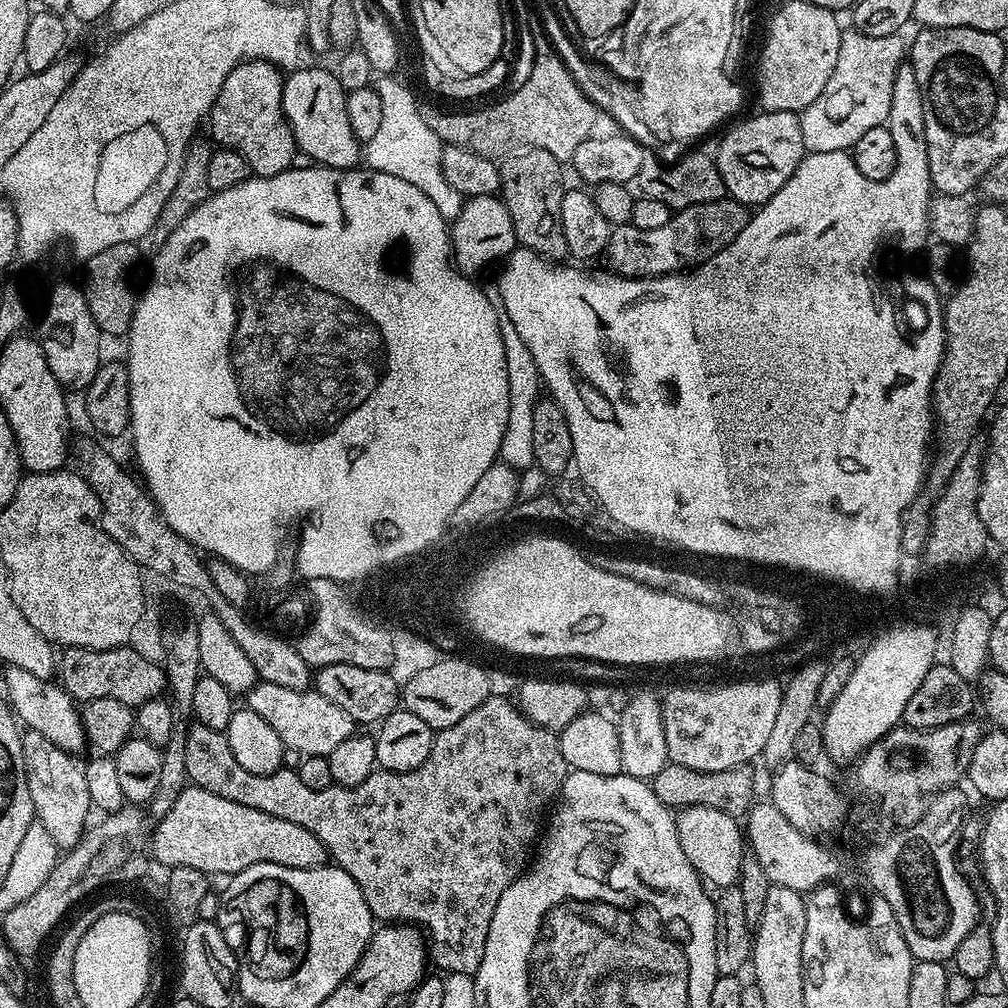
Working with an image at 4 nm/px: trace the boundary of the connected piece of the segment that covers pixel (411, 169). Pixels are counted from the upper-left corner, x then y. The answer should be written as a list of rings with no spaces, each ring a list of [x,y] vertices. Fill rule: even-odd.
[[[386,84],[382,100],[382,126],[374,133],[374,138],[366,142],[362,152],[362,160],[373,172],[394,174],[394,178],[402,178],[402,182],[410,182],[410,186],[418,186],[430,202],[438,209],[438,214],[449,222],[456,219],[463,209],[466,198],[450,182],[446,182],[446,174],[442,174],[442,154],[445,145],[426,126],[426,118],[420,113],[421,105],[416,104],[416,96],[404,85]]]

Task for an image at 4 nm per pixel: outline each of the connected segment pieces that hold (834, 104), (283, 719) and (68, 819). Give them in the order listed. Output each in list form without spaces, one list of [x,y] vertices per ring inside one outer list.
[[[844,30],[840,34],[838,63],[826,90],[799,113],[802,142],[808,152],[848,152],[874,126],[884,124],[894,95],[894,74],[906,60],[906,44],[899,35],[878,38],[865,32]]]
[[[260,680],[246,694],[246,707],[259,714],[269,726],[274,726],[274,734],[282,738],[285,748],[298,750],[301,756],[328,756],[338,746],[338,742],[346,742],[346,738],[354,735],[354,722],[342,706],[334,706],[330,698],[322,698],[315,690],[290,690],[290,686],[278,686],[274,682]]]
[[[28,730],[21,735],[20,741],[35,819],[46,826],[46,832],[54,838],[57,849],[69,850],[84,835],[89,823],[88,812],[93,811],[83,767],[79,763],[76,765],[77,757],[73,753],[54,746],[54,742],[42,734]]]

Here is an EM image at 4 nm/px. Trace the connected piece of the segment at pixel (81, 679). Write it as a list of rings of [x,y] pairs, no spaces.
[[[129,646],[110,650],[70,648],[63,654],[65,656],[61,655],[58,660],[58,680],[77,702],[87,702],[105,696],[118,699],[129,706],[139,706],[147,700],[157,699],[165,691],[163,667],[142,658],[141,654]]]

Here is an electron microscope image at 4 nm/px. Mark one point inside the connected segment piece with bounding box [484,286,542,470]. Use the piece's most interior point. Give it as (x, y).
(517, 449)

